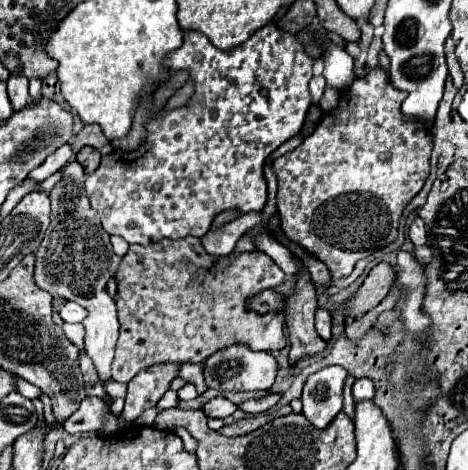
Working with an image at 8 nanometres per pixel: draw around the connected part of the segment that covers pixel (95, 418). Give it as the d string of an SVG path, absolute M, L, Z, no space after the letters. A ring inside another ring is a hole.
M86 397L80 407L62 423L66 433L94 433L102 427L102 399Z

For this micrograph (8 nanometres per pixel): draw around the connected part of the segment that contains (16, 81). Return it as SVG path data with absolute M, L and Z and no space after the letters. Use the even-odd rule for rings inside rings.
M10 75L8 79L8 97L12 103L14 111L20 111L22 107L30 105L30 95L28 95L28 79L22 75Z

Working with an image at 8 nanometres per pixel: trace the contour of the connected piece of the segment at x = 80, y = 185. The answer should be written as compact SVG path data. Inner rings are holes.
M72 161L66 165L62 179L50 191L52 215L50 229L46 231L38 251L36 251L36 283L44 287L50 295L60 295L70 301L86 307L88 317L82 321L86 329L84 347L86 355L94 361L100 383L108 383L112 379L110 365L114 359L114 347L118 339L118 319L116 319L116 303L104 291L108 279L114 277L120 257L114 253L110 245L110 235L104 231L98 213L90 207L86 191L84 191L84 171Z

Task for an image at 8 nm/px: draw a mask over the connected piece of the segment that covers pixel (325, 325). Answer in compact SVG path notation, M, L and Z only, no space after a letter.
M318 309L318 311L316 311L314 327L316 327L316 333L318 333L324 341L330 341L330 327L332 327L332 323L330 323L328 311L324 311L324 309Z

